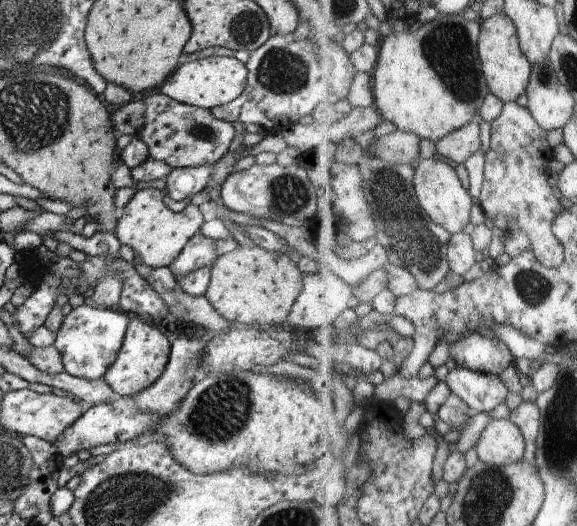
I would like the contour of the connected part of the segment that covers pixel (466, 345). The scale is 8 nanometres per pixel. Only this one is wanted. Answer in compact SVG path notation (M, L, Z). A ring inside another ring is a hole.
M480 333L461 338L460 342L450 343L449 348L440 344L432 354L432 364L436 368L444 365L446 352L448 358L458 360L460 367L498 376L510 366L516 365L517 359L513 348L505 340L500 337L488 338Z

